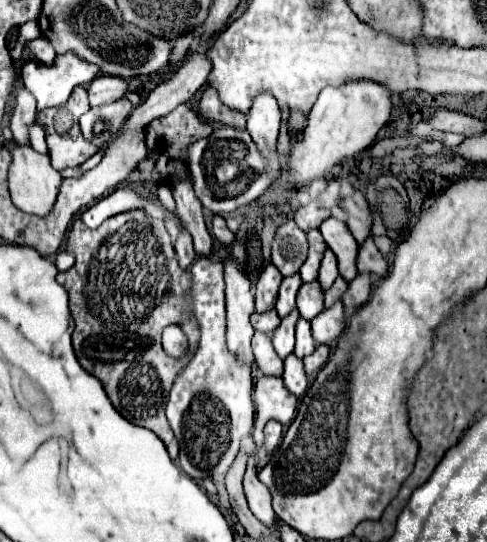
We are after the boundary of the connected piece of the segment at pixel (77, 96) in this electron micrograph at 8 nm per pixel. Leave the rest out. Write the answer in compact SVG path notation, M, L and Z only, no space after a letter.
M76 86L71 94L70 102L60 109L44 109L38 113L38 123L42 123L46 127L46 141L48 141L48 149L50 149L50 159L52 159L52 167L62 171L62 169L68 169L68 167L78 167L82 165L88 157L92 157L98 149L86 141L80 133L80 127L78 127L78 119L82 115L82 111L88 111L90 105L88 105L88 93L83 86Z

